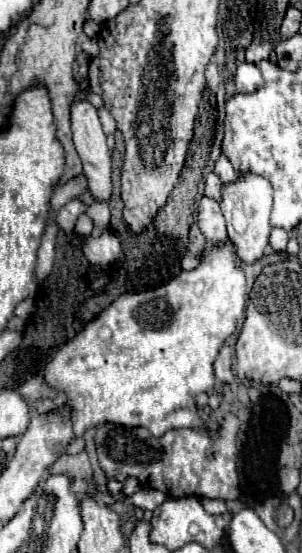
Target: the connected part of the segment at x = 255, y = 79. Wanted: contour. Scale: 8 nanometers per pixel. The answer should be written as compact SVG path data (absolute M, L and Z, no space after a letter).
M242 62L242 64L238 64L234 80L236 80L238 92L254 92L262 84L262 74L260 74L260 68L256 64Z

